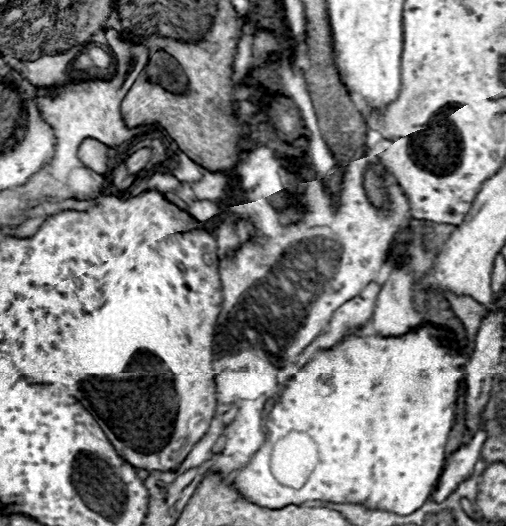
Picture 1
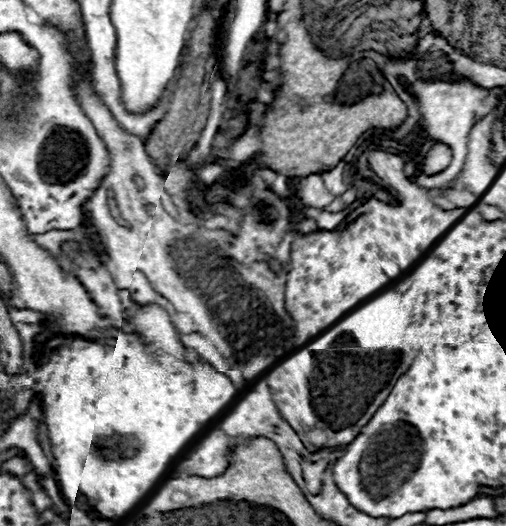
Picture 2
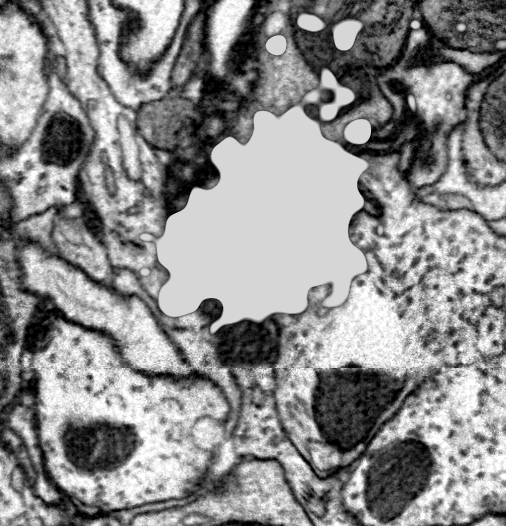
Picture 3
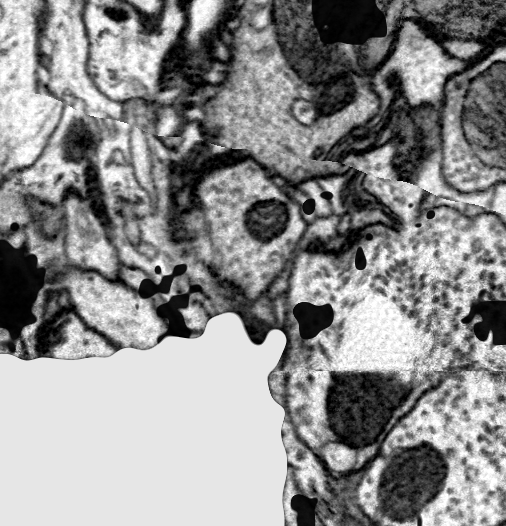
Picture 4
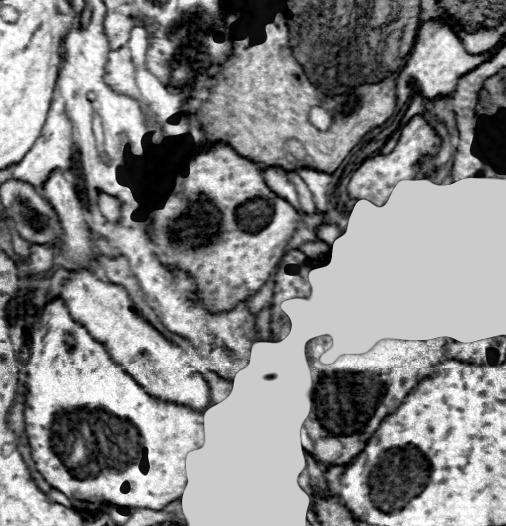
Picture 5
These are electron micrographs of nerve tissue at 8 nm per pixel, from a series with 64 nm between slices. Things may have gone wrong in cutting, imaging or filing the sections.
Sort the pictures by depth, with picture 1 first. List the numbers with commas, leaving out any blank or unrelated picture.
1, 2, 3, 4, 5

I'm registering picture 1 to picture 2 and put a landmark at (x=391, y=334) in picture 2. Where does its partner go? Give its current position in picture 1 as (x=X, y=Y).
(x=95, y=362)

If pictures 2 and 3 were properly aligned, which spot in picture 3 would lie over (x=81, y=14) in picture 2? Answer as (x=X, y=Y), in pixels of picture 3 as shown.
(x=80, y=0)

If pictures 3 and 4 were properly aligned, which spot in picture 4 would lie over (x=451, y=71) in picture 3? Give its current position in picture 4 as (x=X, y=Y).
(x=437, y=68)

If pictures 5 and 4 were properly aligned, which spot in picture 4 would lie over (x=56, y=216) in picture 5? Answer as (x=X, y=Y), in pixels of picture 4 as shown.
(x=70, y=219)

